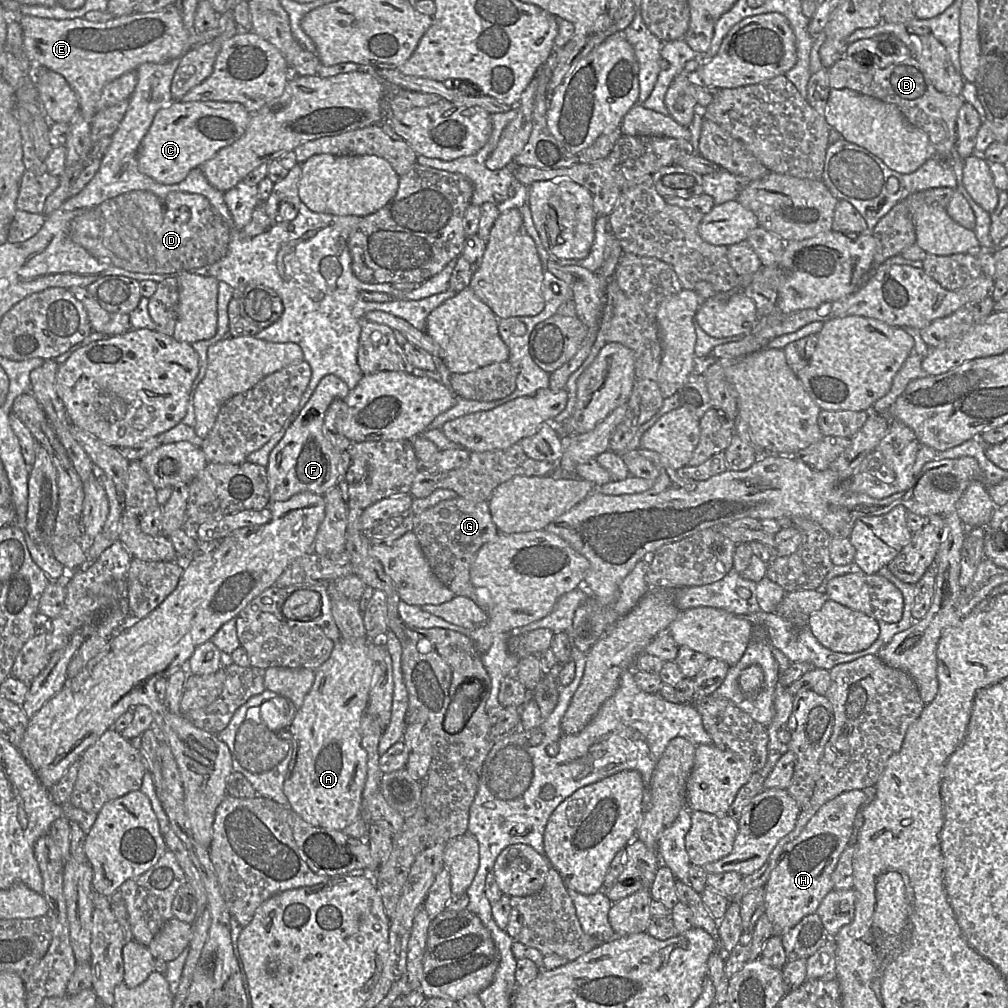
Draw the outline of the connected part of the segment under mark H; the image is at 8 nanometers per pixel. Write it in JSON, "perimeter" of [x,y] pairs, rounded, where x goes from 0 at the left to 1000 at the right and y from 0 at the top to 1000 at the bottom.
{"perimeter":[[[855,784],[836,786],[820,795],[804,812],[794,827],[782,835],[776,843],[769,861],[759,878],[759,907],[767,918],[767,926],[775,928],[788,920],[799,909],[809,906],[821,885],[826,883],[825,866],[833,848],[842,838],[848,810],[856,799],[859,789]]]}

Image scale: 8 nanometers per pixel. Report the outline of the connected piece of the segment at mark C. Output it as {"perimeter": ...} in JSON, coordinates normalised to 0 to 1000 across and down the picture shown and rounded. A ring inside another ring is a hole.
{"perimeter":[[[170,100],[163,107],[157,109],[142,136],[137,149],[138,170],[160,183],[176,183],[180,181],[187,172],[210,157],[219,147],[231,142],[243,130],[249,112],[235,101],[217,100]]]}

